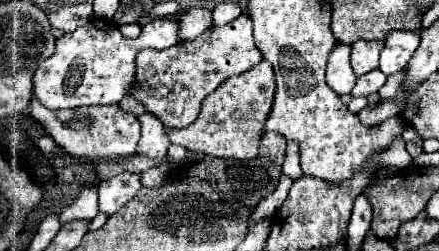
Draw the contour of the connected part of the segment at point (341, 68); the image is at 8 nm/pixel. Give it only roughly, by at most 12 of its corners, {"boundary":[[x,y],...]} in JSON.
{"boundary":[[338,42],[328,58],[326,84],[350,94],[356,74],[350,46]]}

